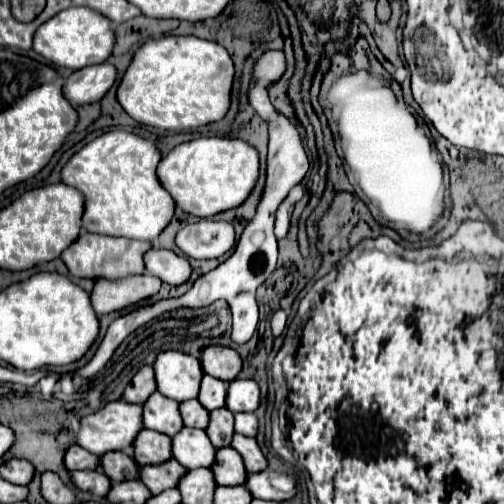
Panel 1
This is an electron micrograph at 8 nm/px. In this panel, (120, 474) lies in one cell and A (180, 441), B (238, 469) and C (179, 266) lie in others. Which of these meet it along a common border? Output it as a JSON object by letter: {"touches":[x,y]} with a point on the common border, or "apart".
{"A":"apart","B":"apart","C":"apart"}

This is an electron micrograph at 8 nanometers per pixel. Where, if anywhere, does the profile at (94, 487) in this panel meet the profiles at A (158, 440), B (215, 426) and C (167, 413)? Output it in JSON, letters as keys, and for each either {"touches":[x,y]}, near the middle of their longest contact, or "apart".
{"A":"apart","B":"apart","C":"apart"}

